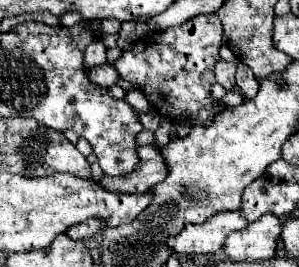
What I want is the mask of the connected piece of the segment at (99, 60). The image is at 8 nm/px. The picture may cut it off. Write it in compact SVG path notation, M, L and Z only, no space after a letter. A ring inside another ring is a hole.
M95 39L93 43L87 45L85 49L85 69L91 69L95 65L103 65L107 59L105 59L105 45L101 39Z

